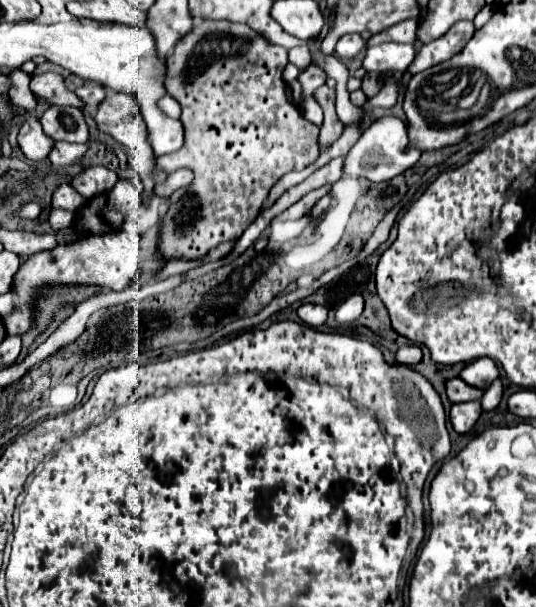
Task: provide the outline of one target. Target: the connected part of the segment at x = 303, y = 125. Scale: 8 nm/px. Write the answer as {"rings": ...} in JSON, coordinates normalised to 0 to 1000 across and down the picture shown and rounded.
{"rings":[[[379,35],[364,41],[330,68],[323,91],[312,94],[308,150],[330,163],[341,180],[338,203],[345,209],[345,242],[330,252],[293,259],[293,269],[315,285],[353,275],[364,285],[364,295],[341,328],[315,338],[308,354],[297,361],[297,414],[308,427],[368,427],[416,397],[446,394],[483,354],[502,311],[521,298],[521,292],[539,282],[562,282],[595,259],[595,209],[576,203],[562,180],[535,166],[532,133],[524,130],[535,100],[532,77],[502,71],[487,54],[472,51],[457,38],[431,35]]]}

